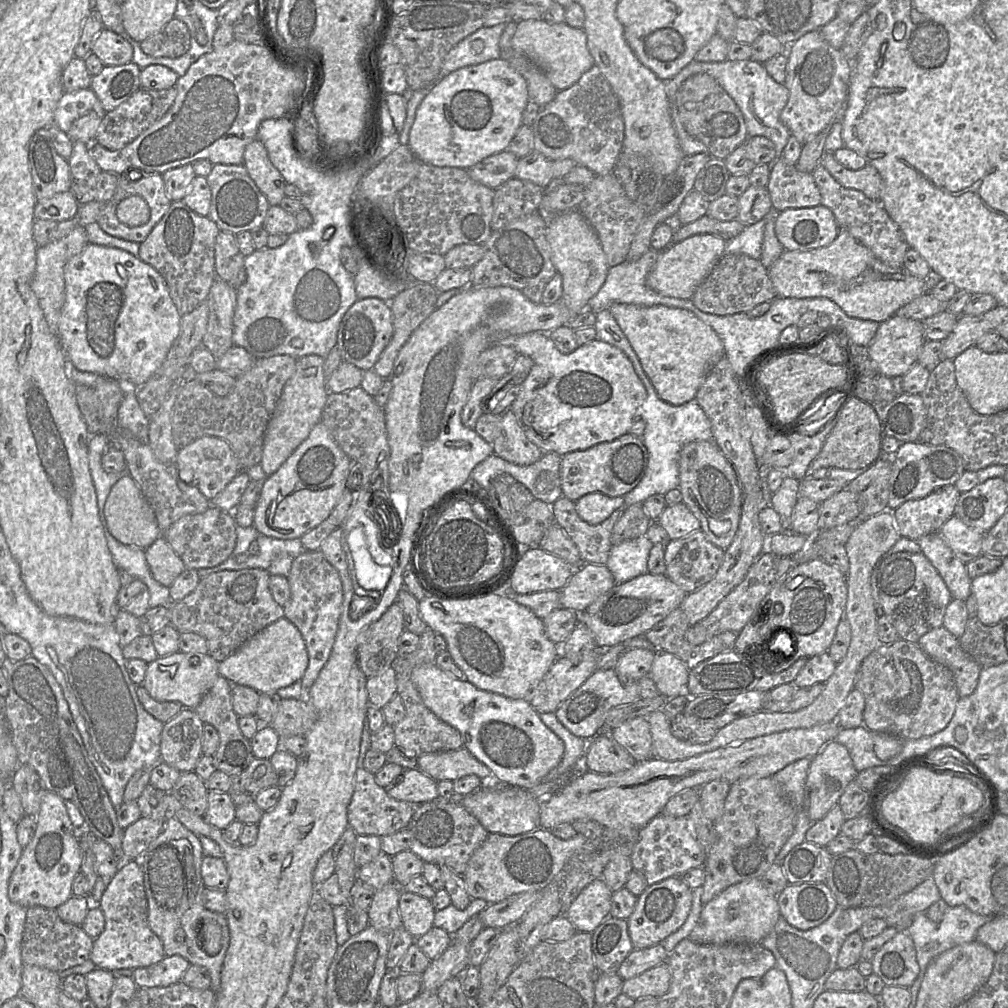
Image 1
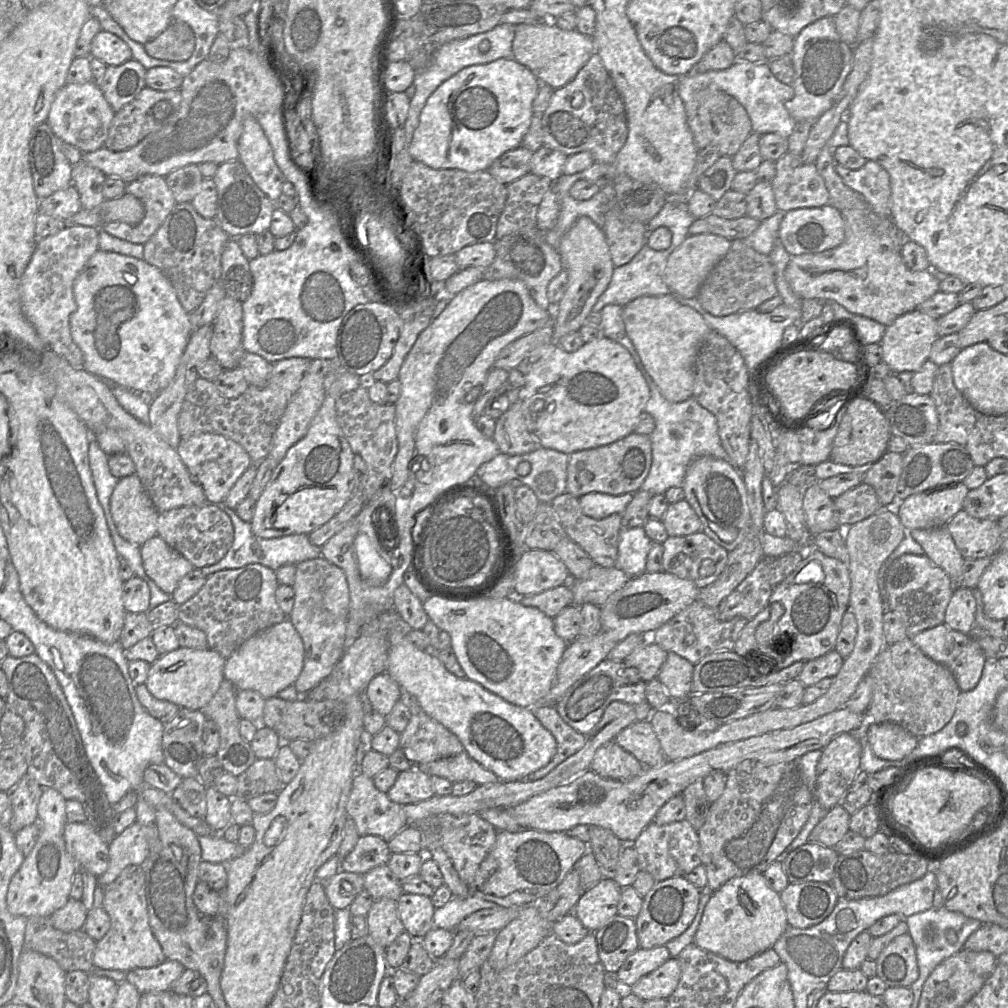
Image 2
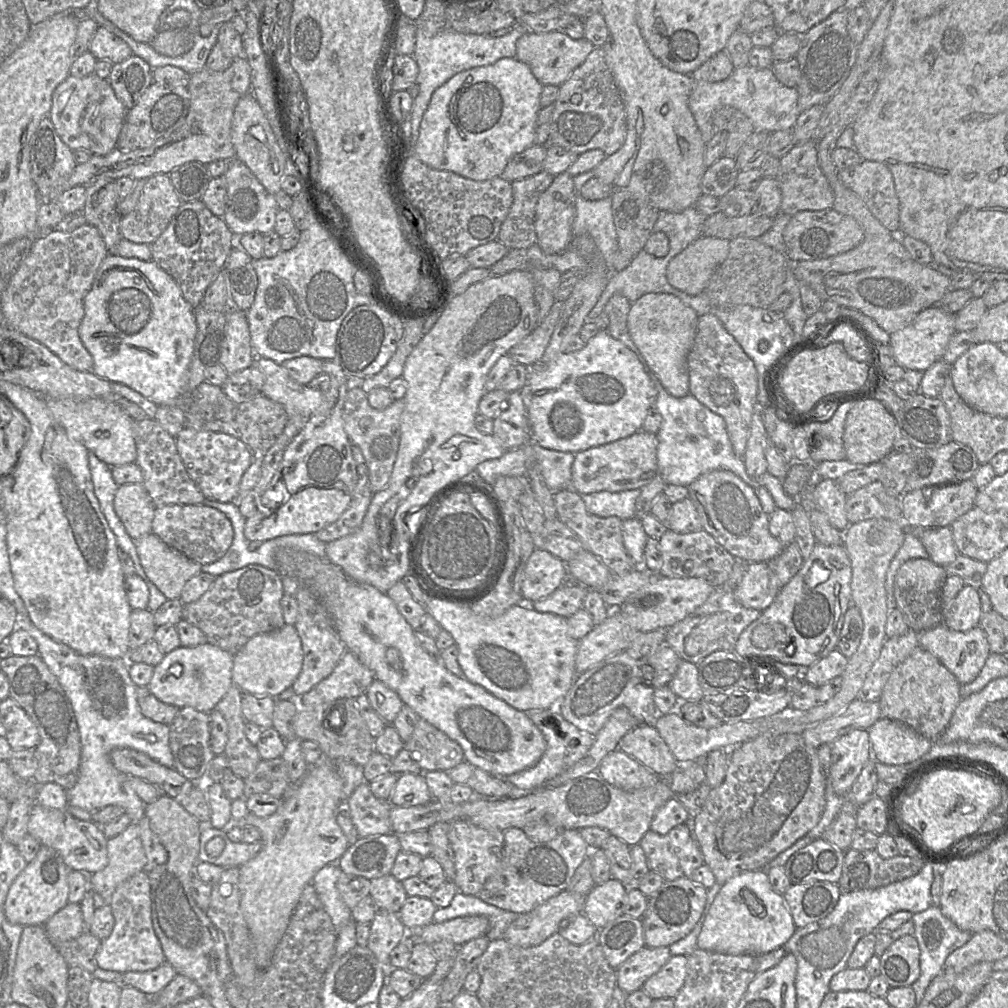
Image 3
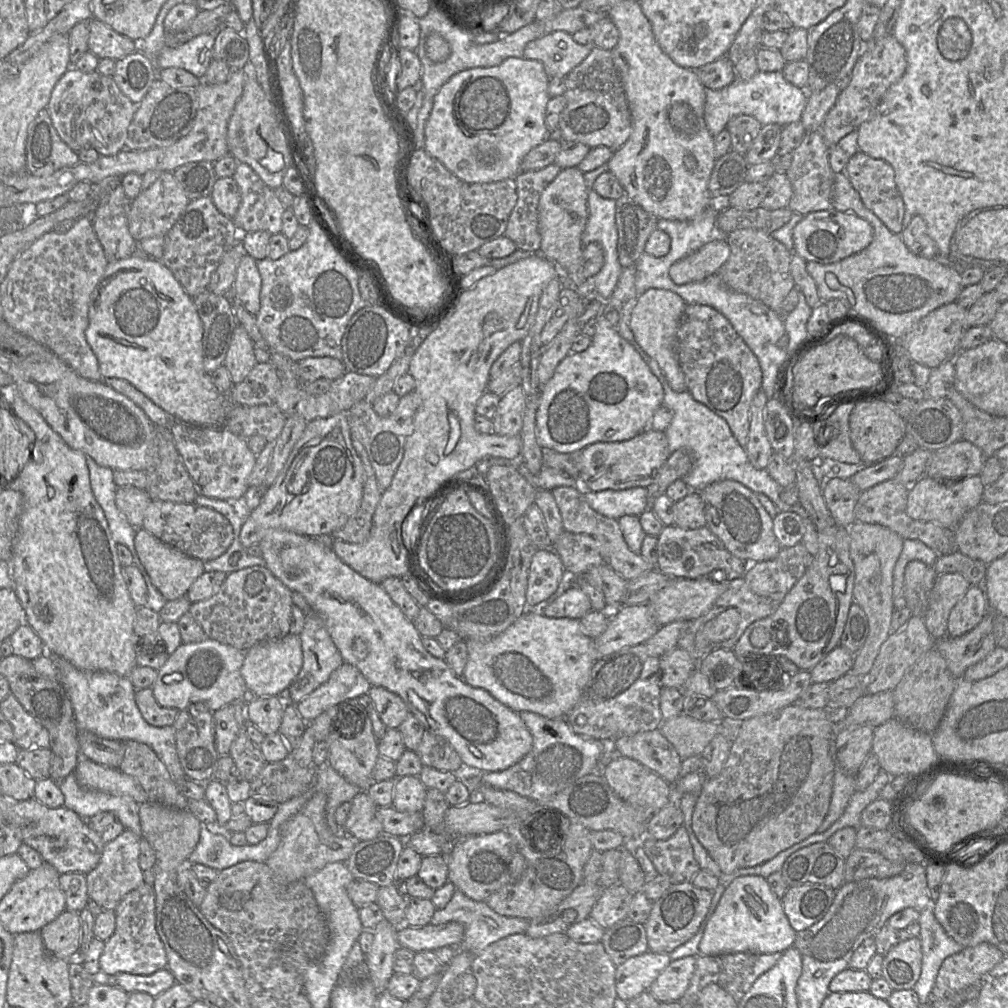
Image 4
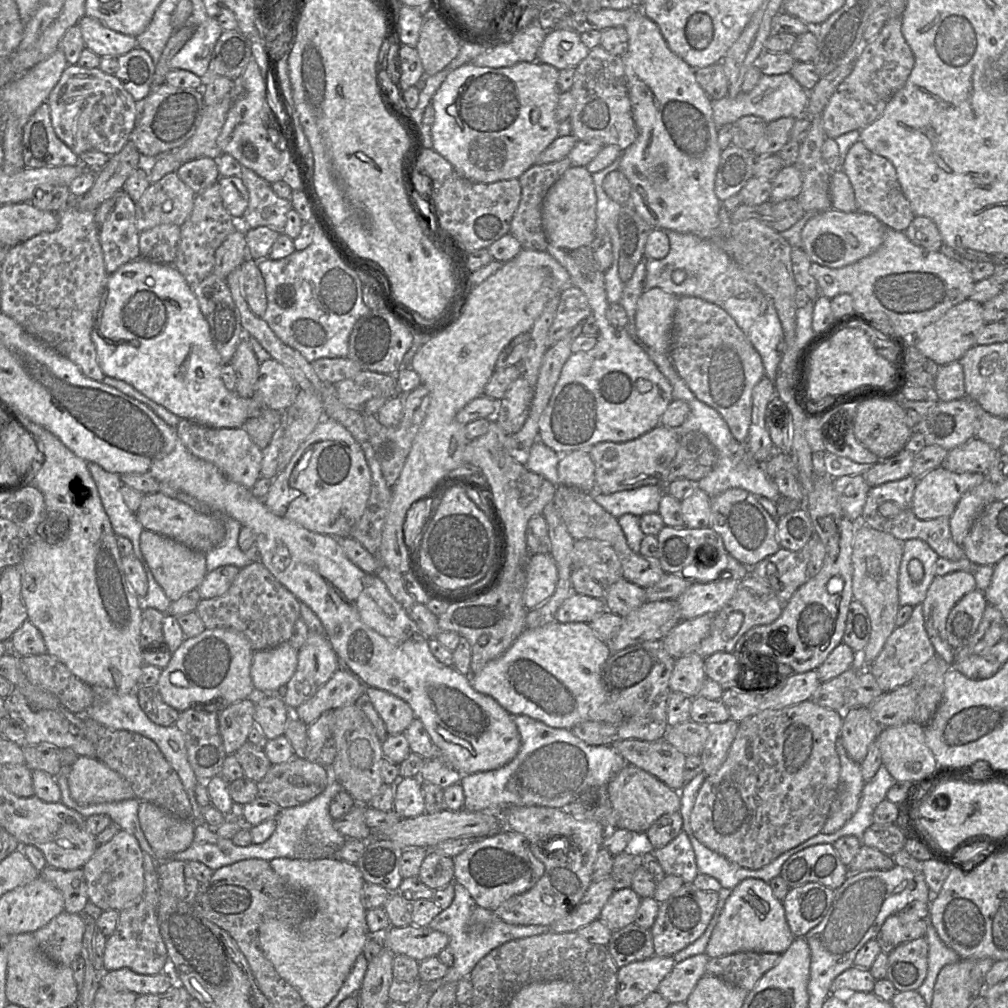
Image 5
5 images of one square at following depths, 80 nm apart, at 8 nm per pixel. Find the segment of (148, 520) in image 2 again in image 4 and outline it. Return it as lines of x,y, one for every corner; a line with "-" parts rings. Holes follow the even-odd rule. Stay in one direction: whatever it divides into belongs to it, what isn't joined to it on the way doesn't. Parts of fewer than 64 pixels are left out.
133,486
118,487
116,506
128,523
135,529
142,529
145,511
152,502
146,490

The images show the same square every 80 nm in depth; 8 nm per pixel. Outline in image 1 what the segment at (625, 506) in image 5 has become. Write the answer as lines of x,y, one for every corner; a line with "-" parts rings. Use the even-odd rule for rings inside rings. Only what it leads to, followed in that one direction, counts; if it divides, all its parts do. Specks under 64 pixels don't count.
598,492
582,496
575,505
580,518
591,525
600,524
613,512
625,508
624,497
609,497

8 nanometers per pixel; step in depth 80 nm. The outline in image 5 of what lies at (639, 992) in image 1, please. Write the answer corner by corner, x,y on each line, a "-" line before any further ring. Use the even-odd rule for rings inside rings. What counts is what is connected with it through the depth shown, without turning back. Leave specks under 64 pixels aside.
703,953
675,963
655,992
660,993
670,1004
686,1002
697,983
705,975
708,961
709,957

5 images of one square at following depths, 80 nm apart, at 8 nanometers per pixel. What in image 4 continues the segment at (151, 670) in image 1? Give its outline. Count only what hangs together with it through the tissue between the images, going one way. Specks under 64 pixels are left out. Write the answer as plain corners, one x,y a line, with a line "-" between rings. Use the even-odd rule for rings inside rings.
205,638
200,642
182,643
158,670
157,679
151,687
154,698
160,706
175,708
178,711
189,705
195,705
196,707
206,707
209,711
214,712
234,702
245,701
246,703
248,689
241,675
244,653
233,646
210,638

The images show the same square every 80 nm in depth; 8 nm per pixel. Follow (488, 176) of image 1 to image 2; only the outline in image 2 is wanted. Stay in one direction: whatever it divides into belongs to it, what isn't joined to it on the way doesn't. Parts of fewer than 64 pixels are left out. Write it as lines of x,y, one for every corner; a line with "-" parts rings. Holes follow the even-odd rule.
521,146
509,150
497,158
487,169
488,173
502,184
510,184
530,173
533,152

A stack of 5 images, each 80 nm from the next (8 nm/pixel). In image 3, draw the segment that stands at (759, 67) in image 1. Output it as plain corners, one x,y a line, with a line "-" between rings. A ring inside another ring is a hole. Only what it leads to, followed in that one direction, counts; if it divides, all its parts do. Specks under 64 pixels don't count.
747,65
735,68
728,78
719,82
695,82
688,105
702,139
707,143
716,134
712,122
712,114
716,109
722,106
734,107
750,119
756,131
772,133
793,128
801,113
798,97
798,90
780,83
771,68
755,68

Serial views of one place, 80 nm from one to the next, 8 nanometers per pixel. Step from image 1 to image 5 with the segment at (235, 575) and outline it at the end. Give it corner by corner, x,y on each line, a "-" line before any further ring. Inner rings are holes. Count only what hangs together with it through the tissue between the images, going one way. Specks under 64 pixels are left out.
260,562
240,569
229,590
222,596
201,599
195,611
206,629
230,628
242,633
255,651
289,642
300,615
300,601

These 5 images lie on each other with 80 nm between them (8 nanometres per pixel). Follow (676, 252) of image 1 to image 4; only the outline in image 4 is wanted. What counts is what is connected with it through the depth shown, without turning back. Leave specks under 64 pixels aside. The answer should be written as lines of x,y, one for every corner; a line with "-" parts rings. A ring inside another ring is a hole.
726,239
708,242
672,264
669,269
670,279
677,285
702,281
717,273
729,256
730,247

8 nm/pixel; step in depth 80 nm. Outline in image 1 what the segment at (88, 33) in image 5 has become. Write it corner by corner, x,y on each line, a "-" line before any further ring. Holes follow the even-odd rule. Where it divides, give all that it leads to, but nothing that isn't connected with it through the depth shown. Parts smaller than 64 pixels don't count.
103,28
94,39
91,53
104,66
121,66
132,62
133,48
119,34

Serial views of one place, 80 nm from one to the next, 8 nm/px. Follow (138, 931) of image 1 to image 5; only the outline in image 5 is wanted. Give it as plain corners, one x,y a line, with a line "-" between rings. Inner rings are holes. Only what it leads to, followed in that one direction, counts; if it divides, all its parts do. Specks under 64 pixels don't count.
144,898
120,911
117,927
106,940
104,971
110,972
121,968
128,968
144,975
159,973
172,975
169,969
168,952
160,933
157,910

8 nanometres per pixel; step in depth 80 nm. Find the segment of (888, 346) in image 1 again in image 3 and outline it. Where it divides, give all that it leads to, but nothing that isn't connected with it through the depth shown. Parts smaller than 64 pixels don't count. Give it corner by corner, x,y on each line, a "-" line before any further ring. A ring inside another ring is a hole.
933,306
921,311
907,326
890,334
889,347
899,366
906,370
925,372
935,362
942,360
955,333
955,314

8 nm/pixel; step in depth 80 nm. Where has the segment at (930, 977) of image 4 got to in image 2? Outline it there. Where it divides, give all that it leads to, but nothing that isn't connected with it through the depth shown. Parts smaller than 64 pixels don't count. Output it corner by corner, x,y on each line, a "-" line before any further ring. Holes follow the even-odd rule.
945,907
913,914
905,918
908,933
912,937
916,947
919,977
910,986
914,1001
920,1001
922,987
934,968
943,960
963,949
968,937
981,927
979,920
969,918
960,912
950,911

